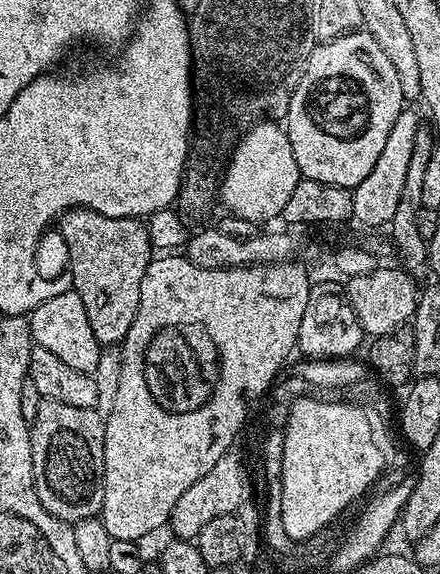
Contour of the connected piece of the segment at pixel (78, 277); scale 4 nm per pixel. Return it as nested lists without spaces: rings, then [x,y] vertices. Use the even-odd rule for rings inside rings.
[[[93,212],[82,217],[86,218],[78,218],[74,226],[66,226],[62,230],[66,254],[70,257],[69,281],[74,293],[80,296],[80,300],[84,300],[94,339],[103,348],[114,348],[128,336],[128,328],[132,328],[132,320],[136,320],[136,308],[140,308],[140,280],[144,280],[144,272],[152,261],[150,237],[146,223],[141,218],[109,218]]]

